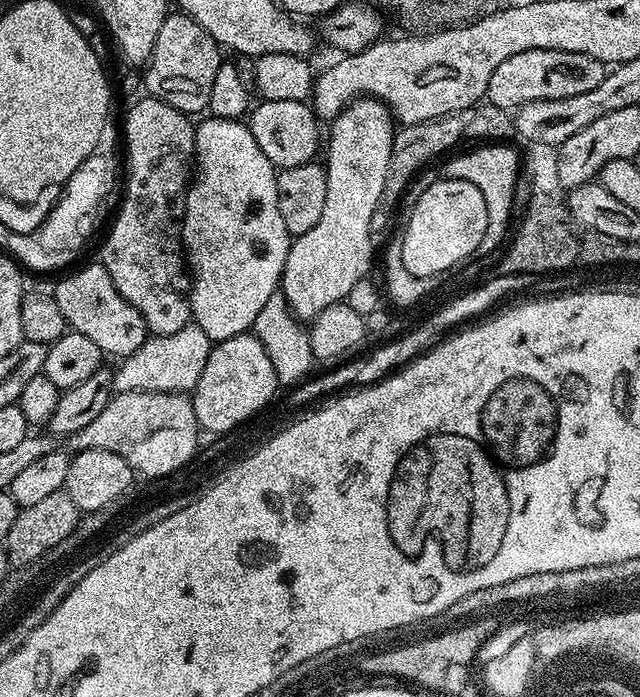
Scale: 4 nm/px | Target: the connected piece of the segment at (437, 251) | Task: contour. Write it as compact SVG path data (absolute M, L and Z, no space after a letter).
M439 180L422 190L422 198L418 198L412 212L407 213L406 219L408 225L402 229L402 263L406 265L406 270L410 270L410 274L436 278L439 272L448 272L455 264L462 263L467 256L475 257L479 253L480 243L488 225L486 198L482 198L482 190L478 190L474 182Z

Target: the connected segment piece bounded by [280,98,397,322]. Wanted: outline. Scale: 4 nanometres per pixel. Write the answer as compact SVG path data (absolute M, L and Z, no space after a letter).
M357 98L352 101L348 107L343 108L342 111L336 115L336 119L331 121L330 128L332 128L332 137L327 137L326 152L328 148L328 160L326 159L326 167L324 173L326 174L326 203L322 206L322 214L318 218L318 222L314 222L314 226L310 226L310 230L306 230L306 234L295 237L288 251L286 258L286 266L284 267L284 275L280 277L280 288L283 291L286 302L292 308L292 313L296 315L297 320L301 322L311 322L316 319L316 316L322 311L326 310L326 306L331 304L339 304L347 301L350 289L352 289L359 280L365 279L369 275L368 272L372 268L372 251L374 245L372 242L372 235L370 234L370 218L374 218L374 210L378 206L378 202L382 198L382 190L386 186L386 174L390 166L390 150L392 149L392 139L396 136L397 129L394 125L394 117L388 111L388 107L375 98Z

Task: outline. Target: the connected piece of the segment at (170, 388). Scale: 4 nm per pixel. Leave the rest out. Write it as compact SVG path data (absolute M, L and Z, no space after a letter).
M189 322L175 334L151 335L134 352L125 357L113 373L113 389L116 392L179 392L193 391L205 369L213 341L194 322Z

